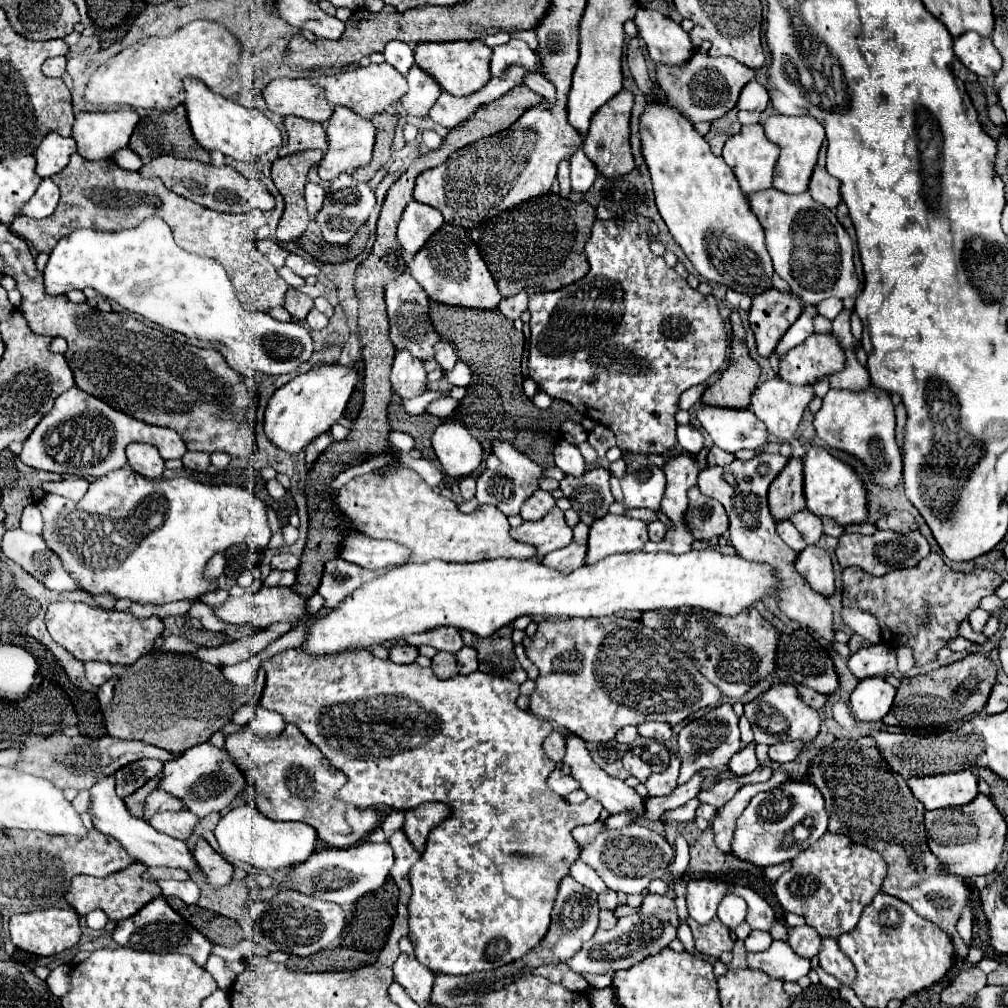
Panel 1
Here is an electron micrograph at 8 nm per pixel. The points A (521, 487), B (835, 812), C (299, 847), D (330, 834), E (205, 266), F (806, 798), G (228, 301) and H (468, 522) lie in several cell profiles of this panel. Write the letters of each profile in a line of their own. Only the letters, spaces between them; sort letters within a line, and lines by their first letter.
A
B
C
D
E G
F
H

